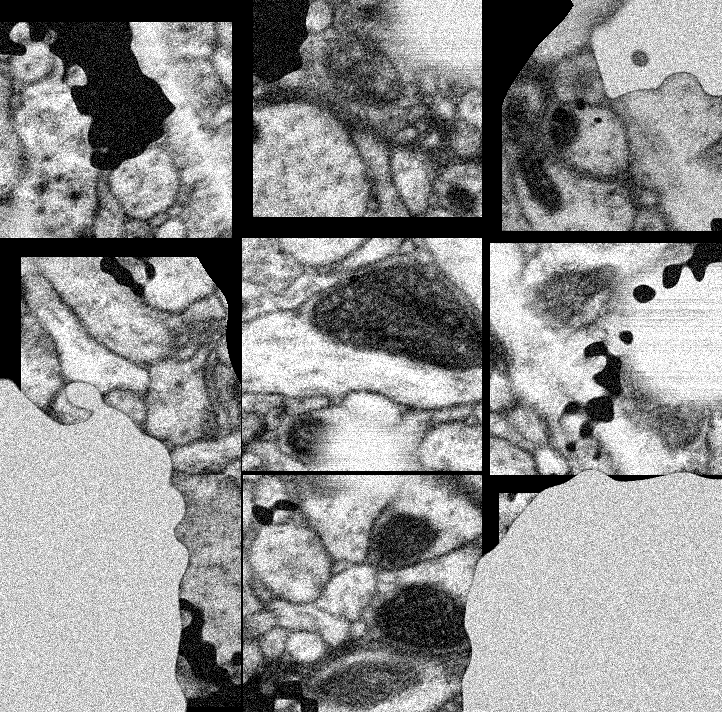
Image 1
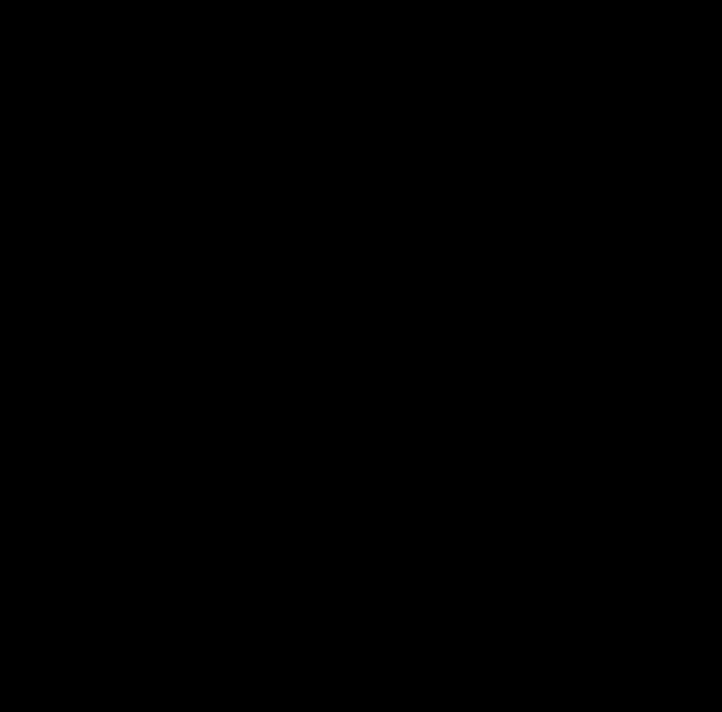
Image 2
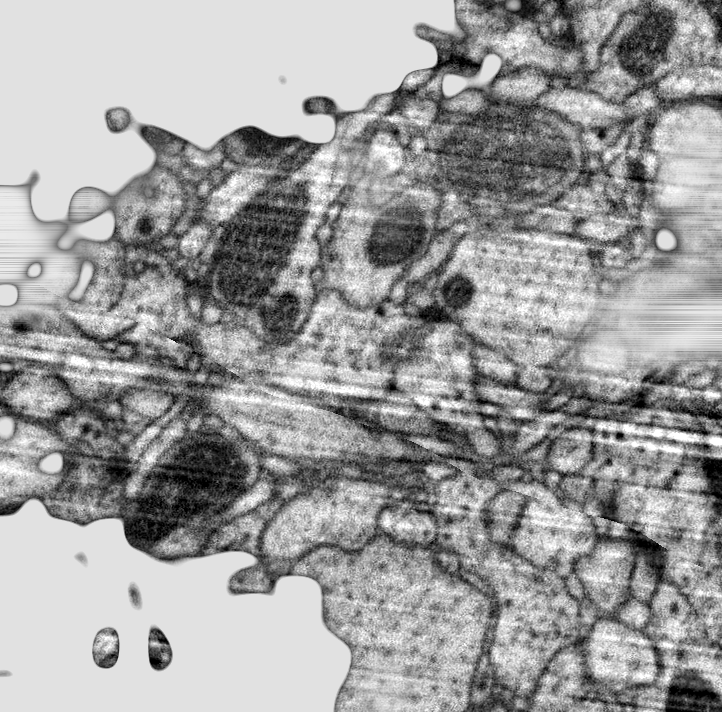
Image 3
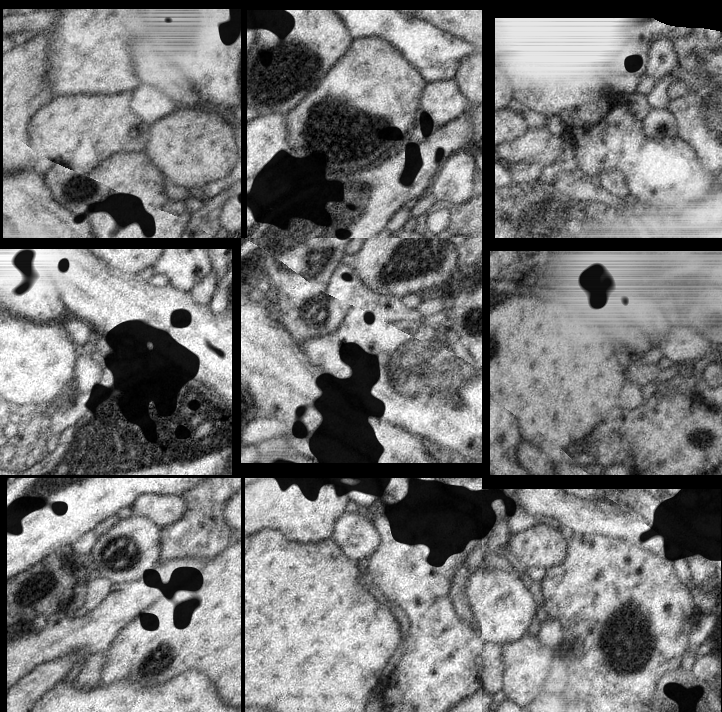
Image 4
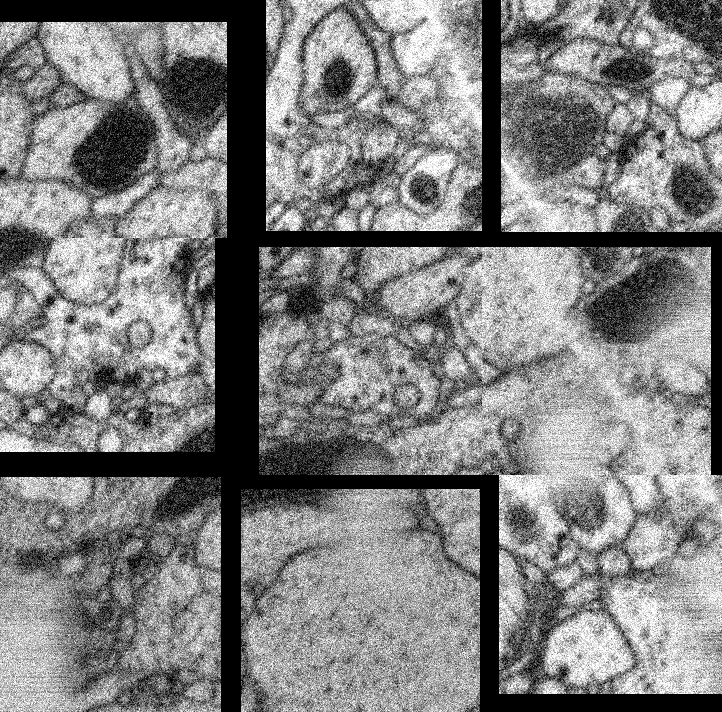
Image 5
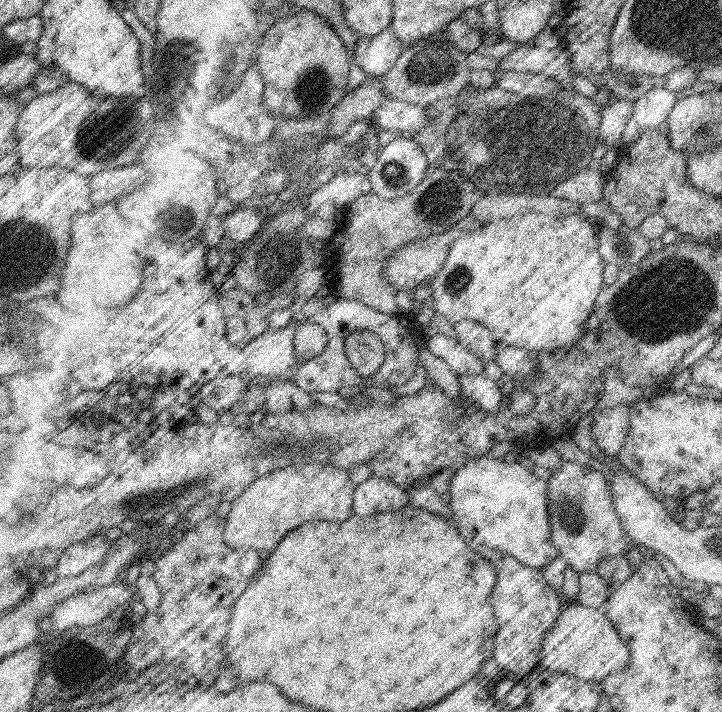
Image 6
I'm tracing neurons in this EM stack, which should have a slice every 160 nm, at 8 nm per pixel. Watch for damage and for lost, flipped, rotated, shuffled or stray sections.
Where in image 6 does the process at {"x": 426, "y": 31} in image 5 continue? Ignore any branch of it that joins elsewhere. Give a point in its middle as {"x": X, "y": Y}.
{"x": 375, "y": 56}

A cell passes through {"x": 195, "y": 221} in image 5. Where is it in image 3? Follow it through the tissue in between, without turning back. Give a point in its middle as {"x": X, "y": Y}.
{"x": 140, "y": 202}

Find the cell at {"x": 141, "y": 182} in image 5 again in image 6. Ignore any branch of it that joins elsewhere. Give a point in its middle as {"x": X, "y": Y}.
{"x": 108, "y": 186}

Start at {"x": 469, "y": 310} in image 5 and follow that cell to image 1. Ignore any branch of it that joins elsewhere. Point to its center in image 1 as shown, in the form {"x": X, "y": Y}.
{"x": 299, "y": 192}

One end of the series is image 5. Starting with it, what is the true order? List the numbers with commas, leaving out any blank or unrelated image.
5, 6, 3, 4, 1

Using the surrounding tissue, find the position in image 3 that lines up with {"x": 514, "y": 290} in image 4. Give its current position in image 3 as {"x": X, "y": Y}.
{"x": 472, "y": 231}

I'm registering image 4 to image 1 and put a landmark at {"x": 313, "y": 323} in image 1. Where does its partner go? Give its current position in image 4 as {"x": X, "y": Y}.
{"x": 79, "y": 461}

